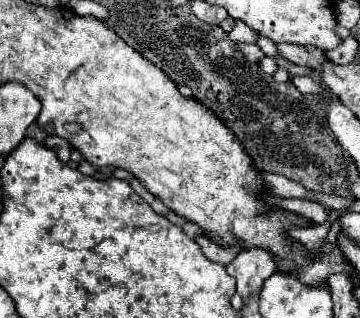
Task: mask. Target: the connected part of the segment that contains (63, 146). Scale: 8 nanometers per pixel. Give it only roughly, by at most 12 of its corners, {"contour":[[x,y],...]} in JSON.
{"contour":[[52,135],[44,145],[66,163],[70,159],[70,143]]}

